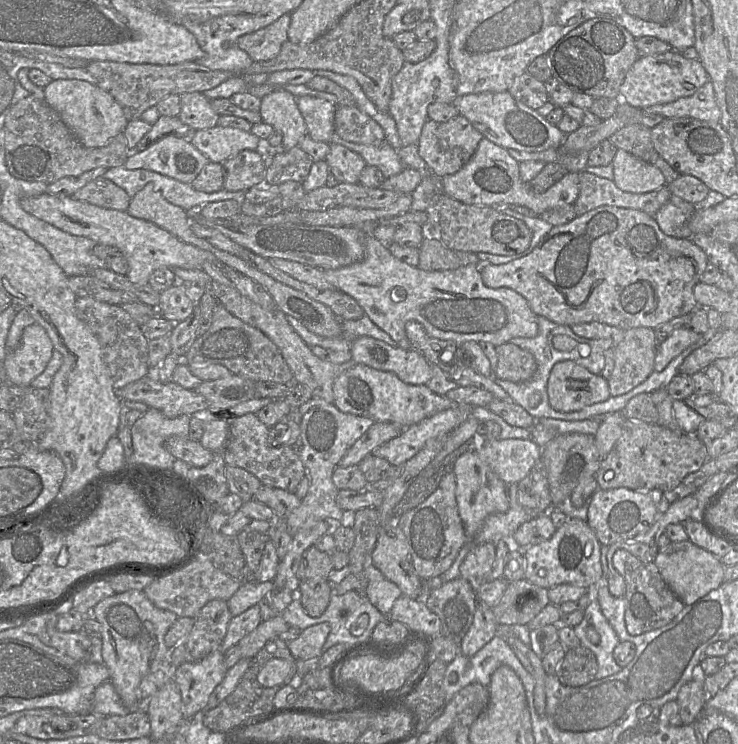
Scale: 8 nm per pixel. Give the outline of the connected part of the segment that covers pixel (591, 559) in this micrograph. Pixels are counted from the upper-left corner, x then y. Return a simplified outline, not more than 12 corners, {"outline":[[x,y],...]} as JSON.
{"outline":[[567,518],[522,550],[525,579],[590,588],[603,578],[601,544]]}

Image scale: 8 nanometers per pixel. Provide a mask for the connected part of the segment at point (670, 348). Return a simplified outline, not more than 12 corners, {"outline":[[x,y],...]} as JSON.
{"outline":[[686,328],[657,346],[654,371],[661,372],[701,339]]}

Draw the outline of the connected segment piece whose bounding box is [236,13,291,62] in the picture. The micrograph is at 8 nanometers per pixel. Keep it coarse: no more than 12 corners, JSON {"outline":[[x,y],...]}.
{"outline":[[291,14],[239,37],[253,62],[275,58],[288,40]]}

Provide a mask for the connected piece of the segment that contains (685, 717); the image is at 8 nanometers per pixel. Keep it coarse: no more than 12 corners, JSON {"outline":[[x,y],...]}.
{"outline":[[700,677],[676,701],[684,725],[696,720],[708,695]]}

